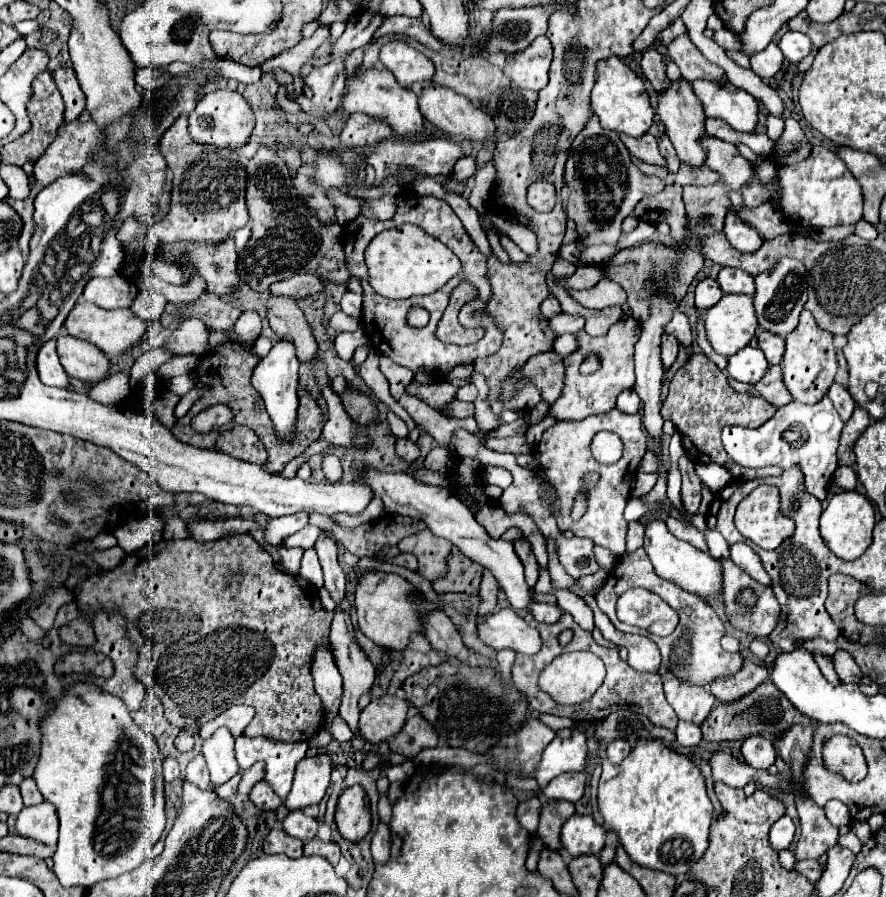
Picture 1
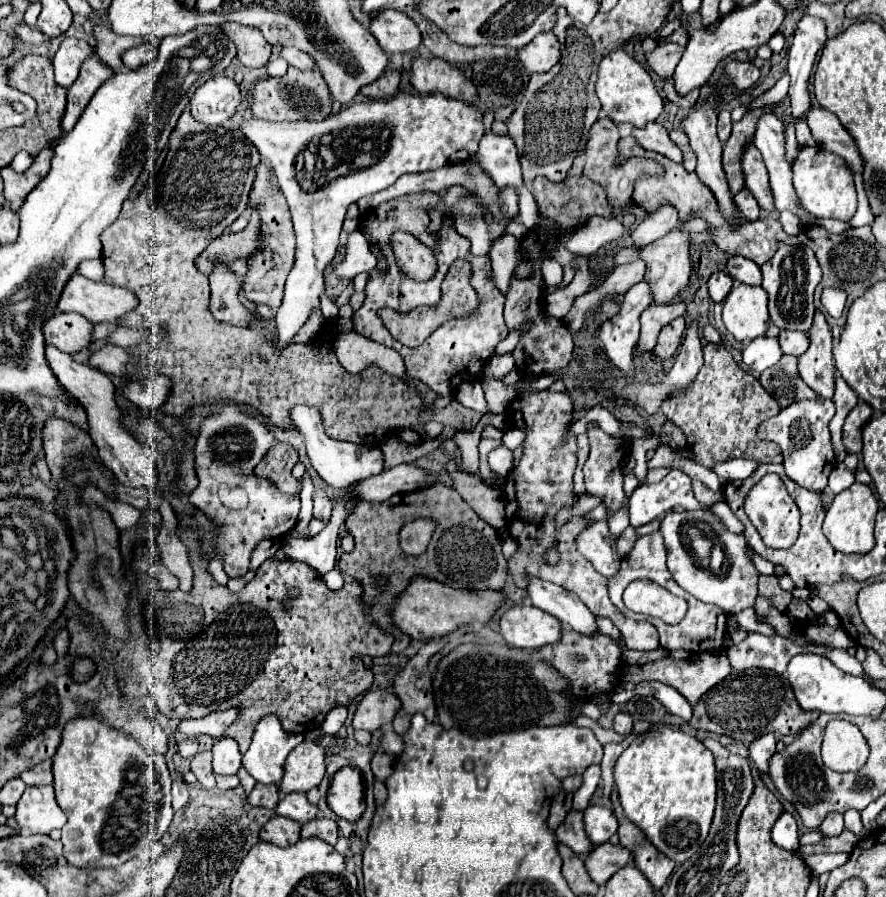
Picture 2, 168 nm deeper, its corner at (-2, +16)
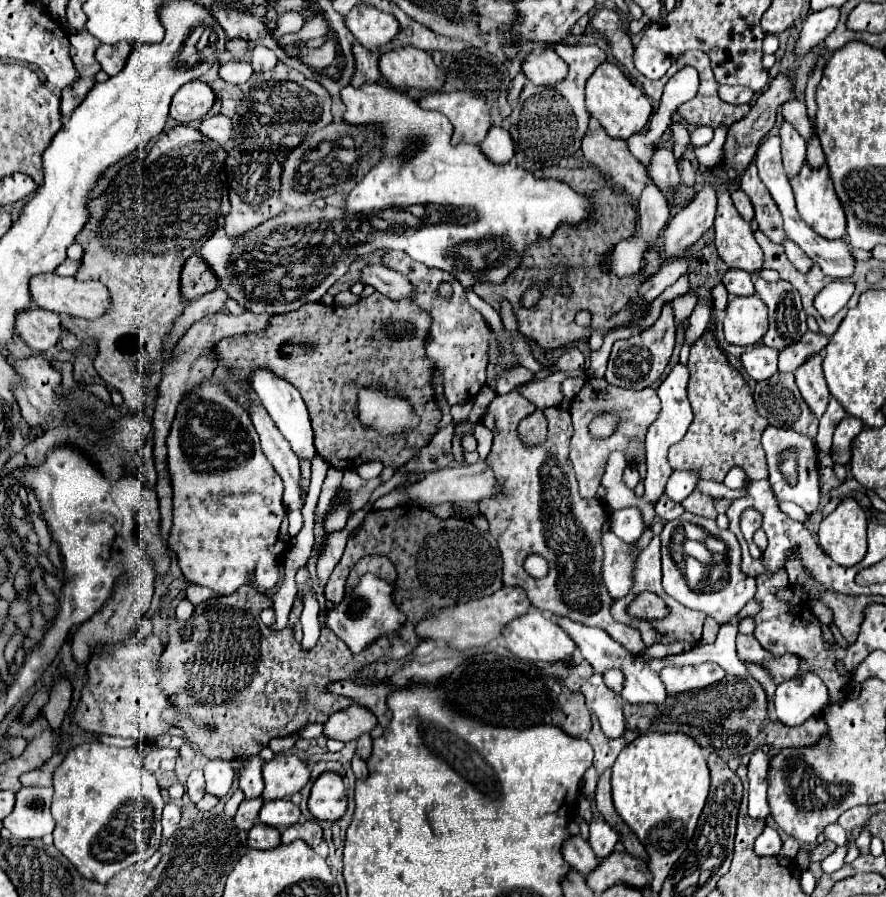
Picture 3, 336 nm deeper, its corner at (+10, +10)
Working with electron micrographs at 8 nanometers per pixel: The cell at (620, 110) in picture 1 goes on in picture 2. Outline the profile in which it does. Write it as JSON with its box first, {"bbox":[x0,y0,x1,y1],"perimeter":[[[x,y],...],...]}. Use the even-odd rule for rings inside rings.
{"bbox":[596,50,664,128],"perimeter":[[[614,50],[598,66],[598,80],[596,80],[596,96],[602,104],[604,114],[620,124],[630,122],[636,128],[644,128],[648,122],[654,122],[664,109],[664,100],[656,90],[650,74],[624,50]]]}

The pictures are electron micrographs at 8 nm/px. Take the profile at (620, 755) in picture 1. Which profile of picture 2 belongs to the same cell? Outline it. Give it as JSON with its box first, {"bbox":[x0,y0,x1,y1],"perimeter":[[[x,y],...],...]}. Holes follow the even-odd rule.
{"bbox":[614,712,632,734],"perimeter":[[[622,712],[616,714],[614,716],[614,730],[618,734],[628,734],[632,730],[632,718],[628,714],[622,714]]]}

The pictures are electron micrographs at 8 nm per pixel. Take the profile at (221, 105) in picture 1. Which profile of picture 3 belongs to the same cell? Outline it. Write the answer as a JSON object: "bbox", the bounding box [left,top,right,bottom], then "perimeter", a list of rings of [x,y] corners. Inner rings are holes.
{"bbox":[170,80,216,124],"perimeter":[[[194,80],[182,86],[178,94],[174,94],[170,116],[182,124],[200,122],[208,114],[208,110],[214,106],[214,102],[216,102],[214,90],[208,84]]]}

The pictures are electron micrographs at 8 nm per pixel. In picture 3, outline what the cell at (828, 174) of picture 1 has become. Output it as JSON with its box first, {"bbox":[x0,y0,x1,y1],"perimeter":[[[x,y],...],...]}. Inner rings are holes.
{"bbox":[790,162,846,240],"perimeter":[[[804,162],[800,172],[794,178],[790,178],[790,186],[794,190],[798,214],[808,226],[812,226],[820,236],[830,238],[830,240],[842,238],[846,234],[846,216],[844,216],[842,204],[836,196],[836,190],[834,190],[834,184],[830,178],[830,170],[826,164],[820,168],[812,168],[808,162]]]}

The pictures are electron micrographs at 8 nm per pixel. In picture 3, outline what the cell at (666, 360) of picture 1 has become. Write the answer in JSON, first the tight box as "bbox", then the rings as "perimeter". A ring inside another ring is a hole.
{"bbox":[604,304,676,390],"perimeter":[[[664,304],[660,318],[646,330],[642,330],[640,334],[628,338],[628,340],[618,340],[612,348],[610,360],[608,360],[608,370],[604,374],[606,382],[614,384],[614,386],[626,386],[626,388],[634,388],[634,390],[642,390],[646,386],[650,386],[652,382],[656,382],[676,344],[676,326],[674,326],[674,318],[672,318],[672,310],[668,304]]]}

